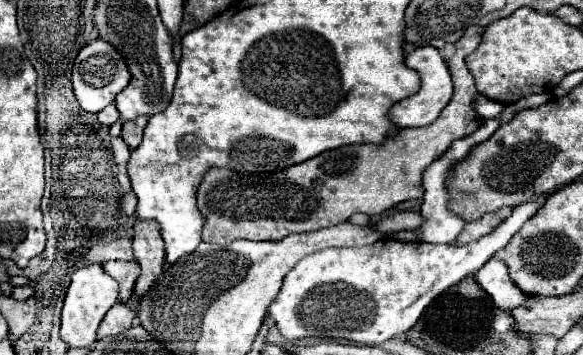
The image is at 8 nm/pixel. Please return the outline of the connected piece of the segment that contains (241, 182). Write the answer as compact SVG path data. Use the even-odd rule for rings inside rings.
M481 32L473 36L461 38L457 42L455 56L447 62L449 72L453 76L455 94L449 102L449 106L441 112L441 118L433 122L433 126L425 128L403 128L391 136L385 138L383 144L353 144L353 146L341 146L329 152L319 154L317 158L311 158L309 162L301 162L297 166L285 168L281 172L273 172L271 176L241 176L237 172L225 170L225 168L211 168L197 192L197 206L205 214L207 222L203 226L203 240L213 244L229 244L233 240L245 238L245 240L283 240L285 236L293 232L313 232L327 226L335 226L339 222L345 222L355 212L363 212L369 216L381 214L389 208L393 208L399 202L411 200L411 198L423 198L423 172L427 166L431 166L437 158L441 158L449 146L473 134L485 120L475 110L475 98L477 98L477 86L473 80L473 74L467 70L465 60L481 42Z

